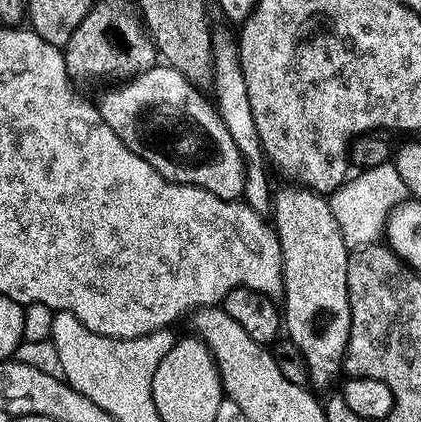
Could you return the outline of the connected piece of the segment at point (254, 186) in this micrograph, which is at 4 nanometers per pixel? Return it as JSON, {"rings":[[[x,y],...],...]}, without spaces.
{"rings":[[[214,33],[213,36],[213,86],[217,90],[215,105],[218,114],[225,121],[225,127],[231,132],[235,144],[245,161],[245,193],[243,201],[256,214],[265,216],[271,210],[271,189],[269,190],[269,174],[265,171],[267,159],[261,149],[261,137],[253,124],[251,104],[247,100],[247,84],[241,71],[241,55],[237,53],[234,35]]]}

